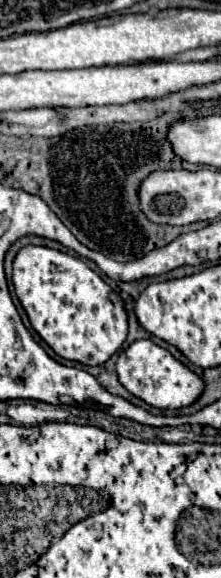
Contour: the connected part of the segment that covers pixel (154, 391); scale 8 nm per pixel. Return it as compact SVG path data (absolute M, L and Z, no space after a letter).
M137 340L119 354L117 360L119 382L137 398L155 408L183 408L193 404L203 392L203 380L175 360L165 348L151 340Z

